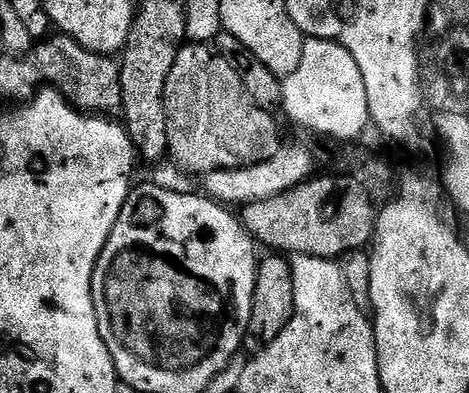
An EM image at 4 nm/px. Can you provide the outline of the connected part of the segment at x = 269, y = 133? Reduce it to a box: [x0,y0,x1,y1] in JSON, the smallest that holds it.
[164,42,282,177]

